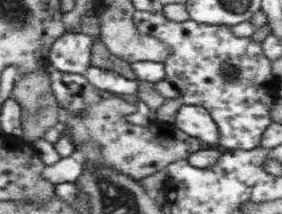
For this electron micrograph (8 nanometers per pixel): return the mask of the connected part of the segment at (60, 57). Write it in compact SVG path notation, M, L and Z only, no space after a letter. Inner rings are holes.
M68 33L51 48L47 62L54 70L84 76L92 67L93 44L91 35Z

